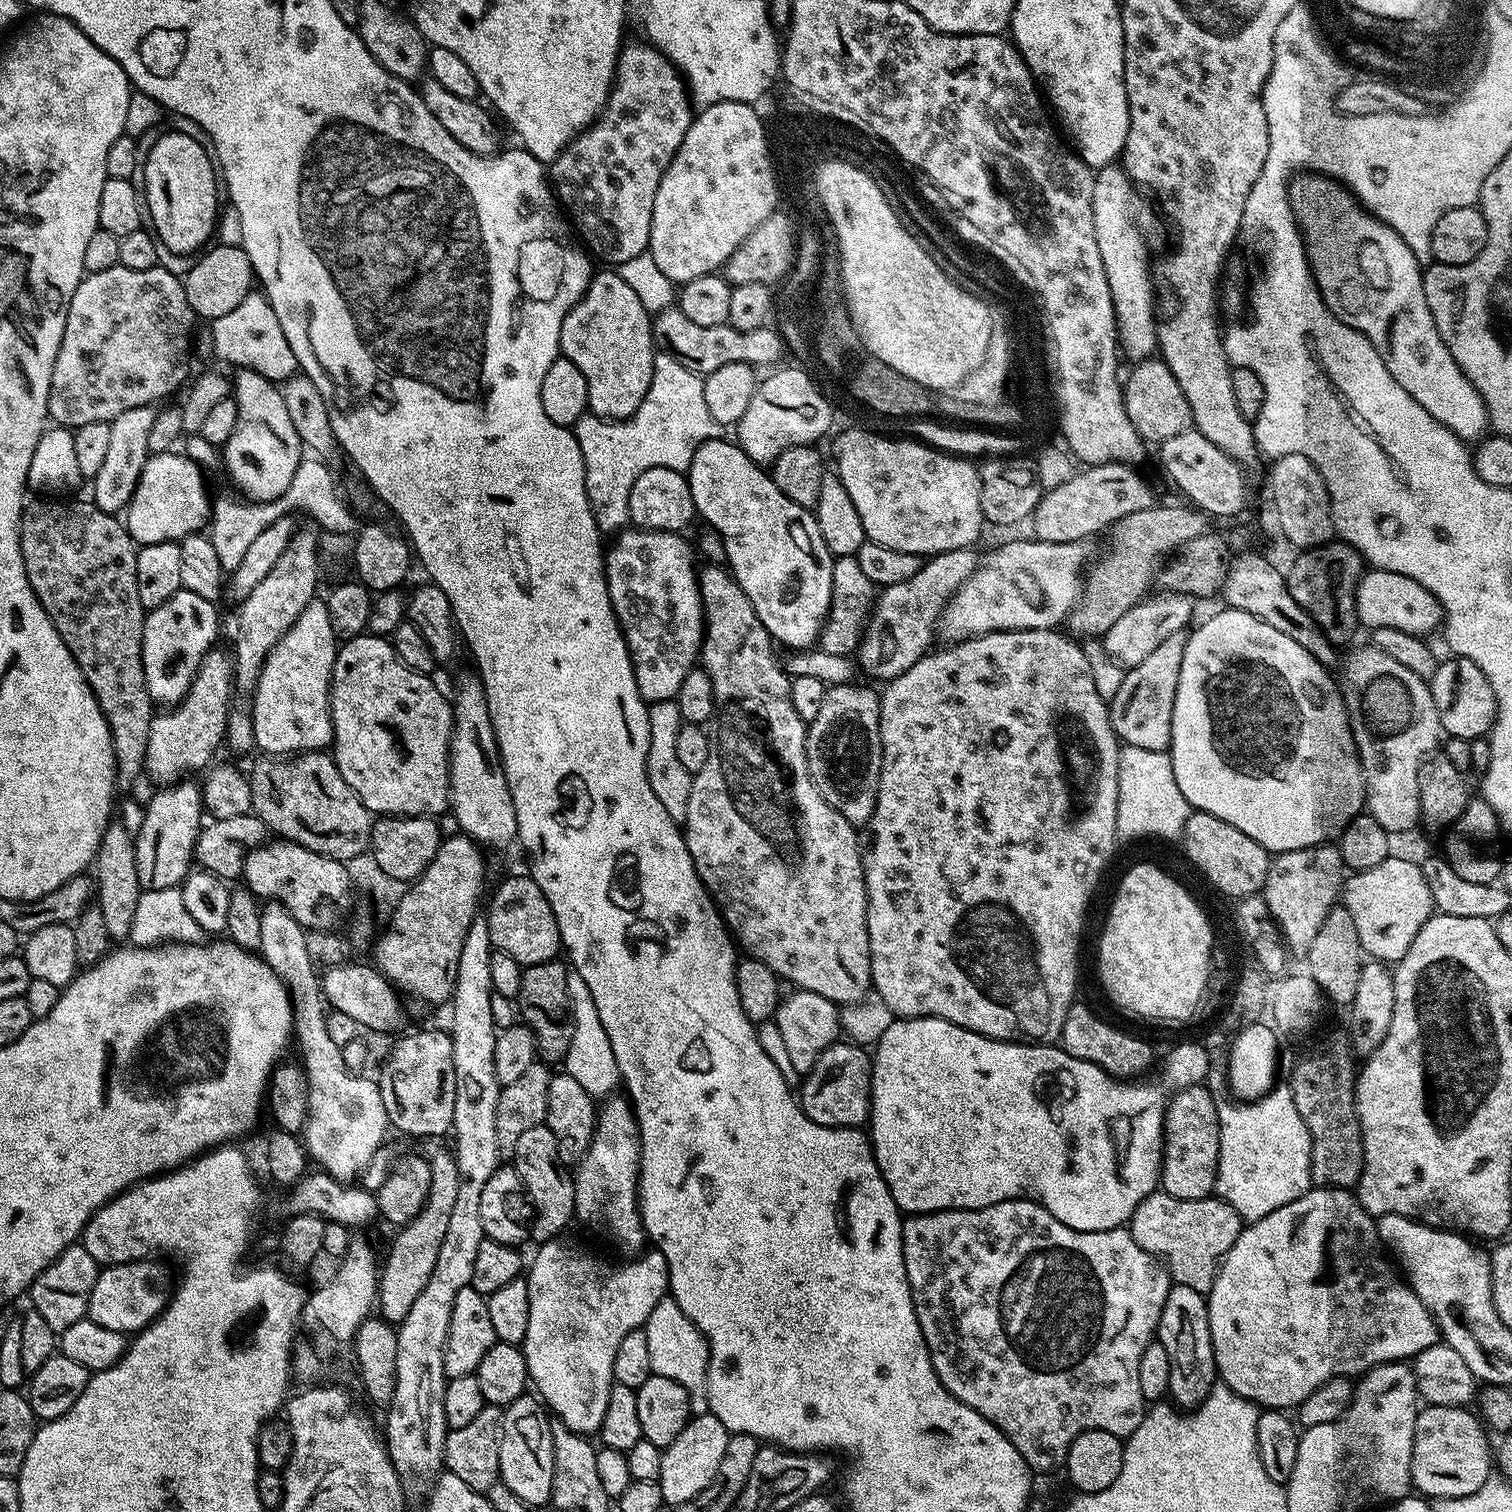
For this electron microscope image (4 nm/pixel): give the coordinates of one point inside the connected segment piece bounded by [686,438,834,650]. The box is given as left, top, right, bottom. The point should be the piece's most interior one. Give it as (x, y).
(775, 552)

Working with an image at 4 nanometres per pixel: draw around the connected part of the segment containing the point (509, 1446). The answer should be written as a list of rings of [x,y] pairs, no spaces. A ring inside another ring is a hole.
[[[525,1394],[510,1402],[500,1422],[500,1480],[529,1506],[547,1505],[552,1498],[554,1446],[550,1434],[550,1416],[535,1395]]]

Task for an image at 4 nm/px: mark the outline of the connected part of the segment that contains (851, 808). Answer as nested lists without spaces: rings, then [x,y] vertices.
[[[859,682],[831,685],[813,720],[807,721],[806,762],[814,786],[853,826],[863,826],[874,814],[880,767],[882,766],[882,742],[880,741],[880,697],[877,689],[863,688]]]

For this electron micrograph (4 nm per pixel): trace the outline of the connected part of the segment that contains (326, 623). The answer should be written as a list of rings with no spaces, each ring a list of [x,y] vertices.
[[[320,598],[311,600],[306,606],[306,610],[302,610],[302,614],[298,614],[298,622],[294,622],[294,626],[290,626],[290,630],[286,630],[286,634],[282,634],[282,638],[278,638],[274,650],[270,650],[270,654],[262,666],[262,674],[256,683],[256,690],[250,697],[250,711],[252,713],[252,725],[254,726],[254,738],[256,739],[255,747],[257,749],[261,748],[264,751],[261,753],[267,754],[272,758],[291,758],[301,752],[319,752],[327,749],[331,745],[332,706],[330,697],[332,695],[332,671],[334,670],[337,651],[338,641],[334,634],[334,626],[330,626],[330,614],[326,610],[324,600]]]

